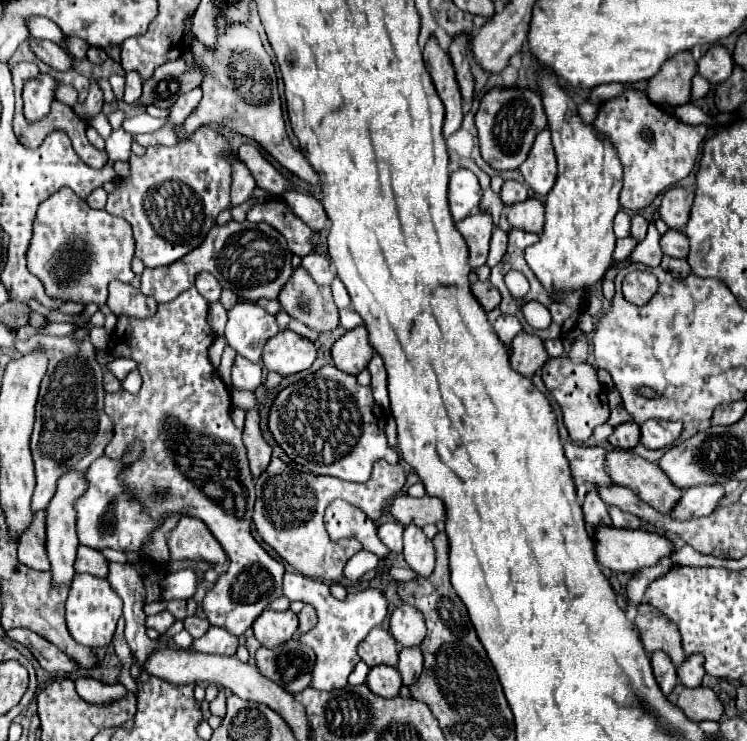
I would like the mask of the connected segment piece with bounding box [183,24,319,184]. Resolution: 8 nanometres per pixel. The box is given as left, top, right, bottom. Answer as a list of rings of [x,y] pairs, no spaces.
[[[233,24],[227,28],[219,28],[219,48],[211,52],[201,42],[195,42],[193,52],[195,60],[205,68],[205,80],[203,80],[205,92],[197,110],[191,116],[187,116],[187,122],[183,124],[185,136],[193,134],[203,124],[217,122],[219,126],[225,126],[229,130],[253,138],[283,168],[287,168],[289,172],[293,172],[295,176],[299,176],[309,184],[317,184],[319,182],[317,172],[311,168],[305,156],[291,144],[287,136],[275,68],[259,40],[259,34],[245,24]]]

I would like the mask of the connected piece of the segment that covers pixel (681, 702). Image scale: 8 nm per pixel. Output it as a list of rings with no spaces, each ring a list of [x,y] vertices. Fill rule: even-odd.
[[[677,684],[673,692],[667,696],[671,704],[679,706],[687,718],[701,722],[701,720],[721,720],[723,704],[711,688],[687,688]]]

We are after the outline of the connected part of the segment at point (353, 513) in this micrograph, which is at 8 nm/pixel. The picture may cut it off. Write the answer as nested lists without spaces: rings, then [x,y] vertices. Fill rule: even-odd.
[[[333,500],[325,510],[325,528],[333,542],[341,538],[357,538],[365,550],[379,558],[385,558],[389,550],[377,538],[377,526],[353,504],[345,500]]]

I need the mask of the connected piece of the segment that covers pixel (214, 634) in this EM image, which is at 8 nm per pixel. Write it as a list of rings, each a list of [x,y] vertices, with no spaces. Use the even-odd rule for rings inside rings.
[[[209,626],[205,636],[193,642],[193,648],[197,652],[209,652],[209,654],[223,654],[223,656],[233,656],[239,646],[239,638],[231,632],[225,632],[219,626]]]

